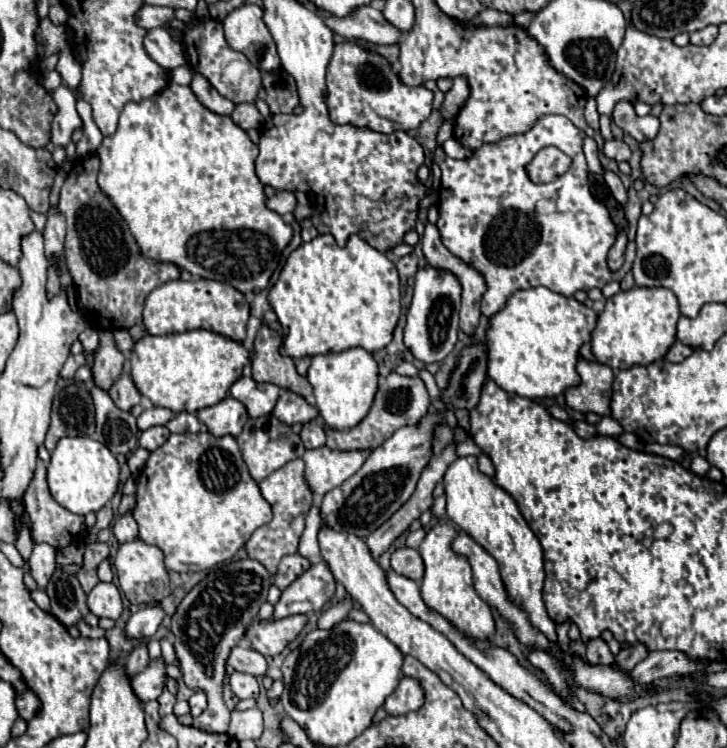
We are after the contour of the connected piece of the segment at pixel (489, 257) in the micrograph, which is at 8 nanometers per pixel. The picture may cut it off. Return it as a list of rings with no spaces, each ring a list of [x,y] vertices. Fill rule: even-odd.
[[[544,115],[544,119],[540,119],[532,131],[514,135],[508,139],[508,143],[496,143],[496,147],[480,147],[480,151],[474,151],[468,159],[450,159],[442,147],[436,149],[436,163],[442,169],[442,187],[438,193],[440,219],[436,227],[440,229],[442,243],[448,247],[448,251],[452,251],[464,263],[474,265],[484,275],[488,291],[482,297],[482,315],[488,319],[496,315],[516,291],[542,285],[564,297],[570,297],[576,291],[588,291],[594,287],[602,289],[610,281],[620,281],[632,269],[636,253],[634,243],[628,243],[626,263],[618,273],[610,273],[606,267],[606,255],[616,239],[616,227],[608,209],[590,193],[590,171],[582,153],[584,137],[584,131],[574,127],[570,119],[560,115]],[[546,145],[554,145],[570,155],[572,165],[564,175],[550,183],[534,183],[526,167],[534,159],[536,151]]]

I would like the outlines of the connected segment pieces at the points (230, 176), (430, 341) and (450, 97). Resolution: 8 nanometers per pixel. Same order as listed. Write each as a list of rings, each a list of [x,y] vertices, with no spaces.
[[[168,83],[164,87],[164,91],[158,91],[152,99],[146,99],[142,103],[128,103],[124,107],[124,111],[120,113],[120,123],[118,123],[116,133],[110,135],[110,137],[104,137],[102,145],[98,147],[98,157],[100,157],[98,183],[100,183],[100,189],[112,199],[112,203],[116,203],[120,215],[126,219],[126,223],[128,223],[132,235],[136,237],[144,257],[174,263],[180,269],[186,269],[192,275],[202,277],[202,279],[214,279],[214,281],[220,281],[220,283],[228,283],[228,285],[236,287],[240,293],[248,293],[248,291],[258,293],[258,291],[268,287],[270,277],[278,269],[282,251],[292,241],[292,227],[288,223],[284,223],[284,219],[276,211],[268,209],[264,185],[260,183],[260,179],[258,179],[258,175],[254,171],[256,155],[258,155],[258,145],[254,145],[250,141],[250,137],[246,135],[246,131],[236,127],[236,123],[232,123],[230,117],[222,117],[222,115],[216,115],[216,113],[208,111],[196,99],[196,95],[192,95],[192,89],[188,85]]]
[[[424,265],[416,273],[414,297],[406,315],[404,345],[422,363],[440,363],[456,345],[458,311],[460,311],[460,283],[454,275]]]
[[[456,77],[452,89],[448,89],[444,93],[444,103],[440,107],[442,121],[452,121],[454,115],[458,113],[458,109],[464,105],[466,97],[468,97],[468,83],[464,83],[464,79]]]

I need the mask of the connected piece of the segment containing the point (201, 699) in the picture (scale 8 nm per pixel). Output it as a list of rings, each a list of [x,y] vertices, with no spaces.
[[[196,691],[196,693],[188,699],[188,703],[190,703],[190,713],[192,713],[192,717],[198,717],[198,715],[206,709],[206,695],[204,695],[202,691]]]

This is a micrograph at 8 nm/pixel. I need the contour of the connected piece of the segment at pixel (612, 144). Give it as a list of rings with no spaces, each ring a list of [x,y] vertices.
[[[610,139],[604,143],[602,147],[602,153],[608,157],[608,159],[614,159],[614,161],[628,161],[630,155],[628,155],[628,145],[622,141],[622,139]]]

